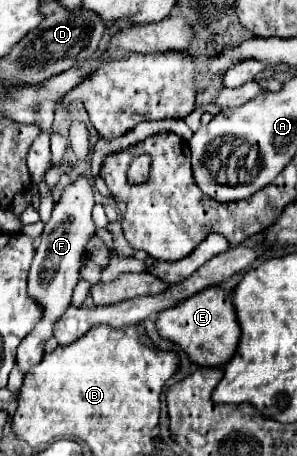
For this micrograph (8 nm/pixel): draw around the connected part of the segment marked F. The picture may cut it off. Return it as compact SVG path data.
M80 174L74 182L62 188L60 200L54 204L52 216L44 226L44 232L40 236L40 244L36 248L34 262L30 266L28 276L28 294L38 298L38 302L44 306L44 318L36 324L36 328L20 342L16 366L22 374L28 374L44 356L44 342L52 336L52 324L56 318L64 314L64 310L70 306L72 290L76 286L78 272L84 264L86 244L94 236L96 228L92 222L92 208L94 208L94 182L92 176Z

